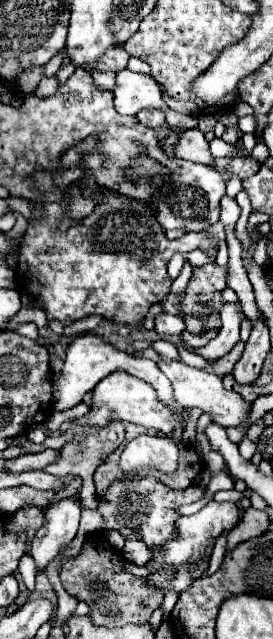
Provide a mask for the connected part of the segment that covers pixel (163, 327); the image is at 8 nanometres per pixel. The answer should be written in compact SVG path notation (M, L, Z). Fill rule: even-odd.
M160 313L156 317L156 333L160 335L180 335L184 331L184 319L180 315Z

